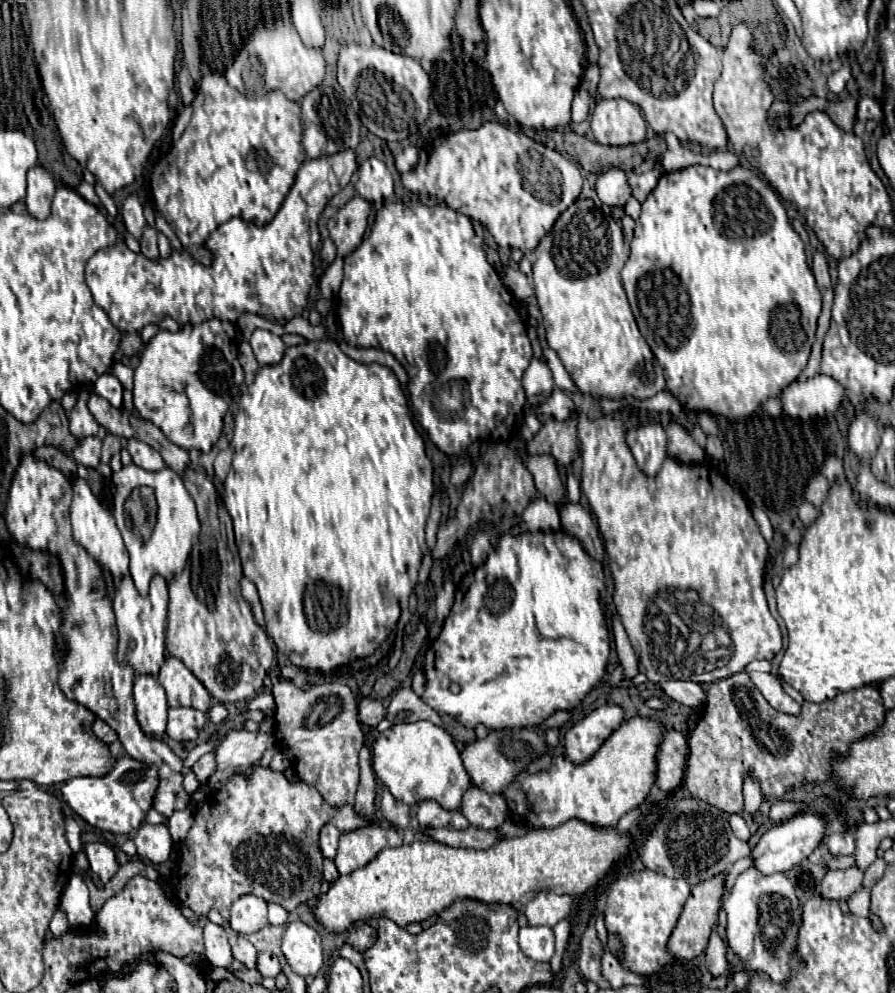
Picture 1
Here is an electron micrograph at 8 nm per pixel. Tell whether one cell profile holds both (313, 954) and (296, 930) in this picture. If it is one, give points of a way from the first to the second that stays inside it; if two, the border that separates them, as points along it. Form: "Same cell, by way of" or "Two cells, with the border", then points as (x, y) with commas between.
Same cell, by way of (312, 955)

